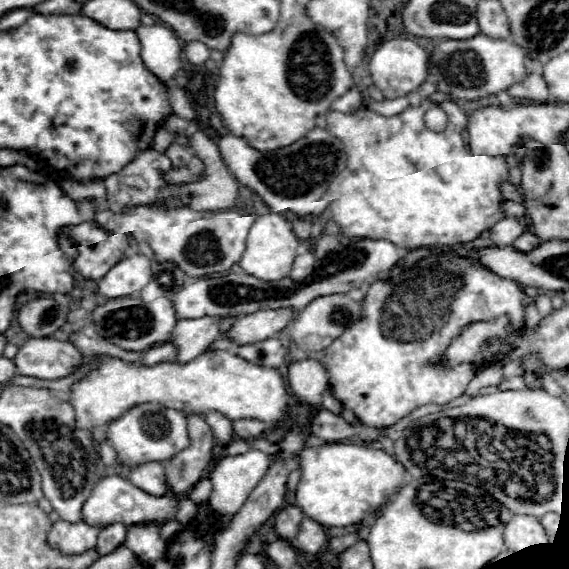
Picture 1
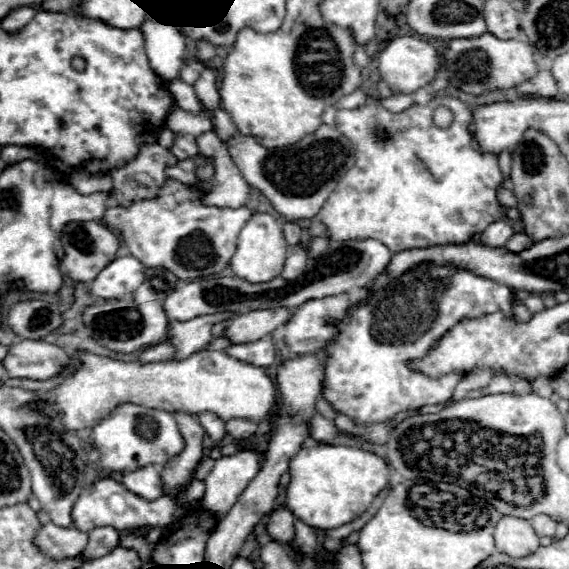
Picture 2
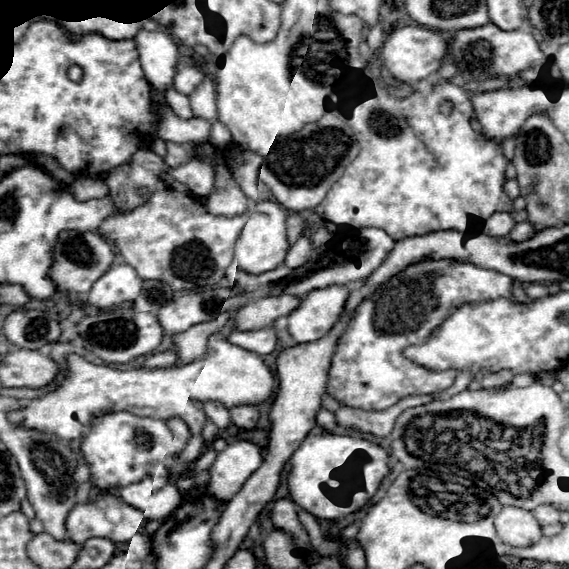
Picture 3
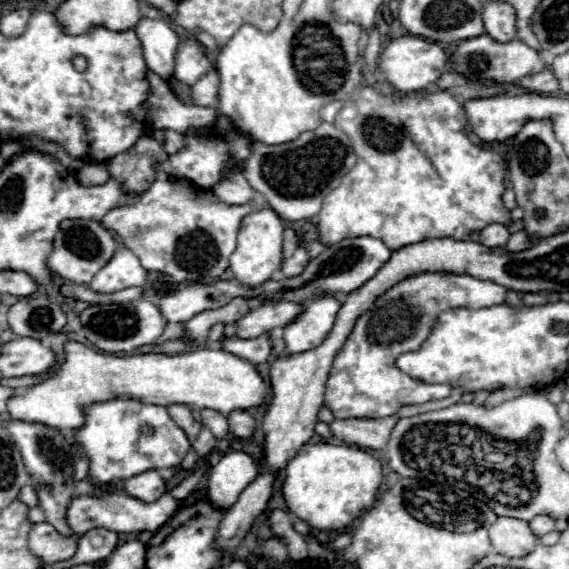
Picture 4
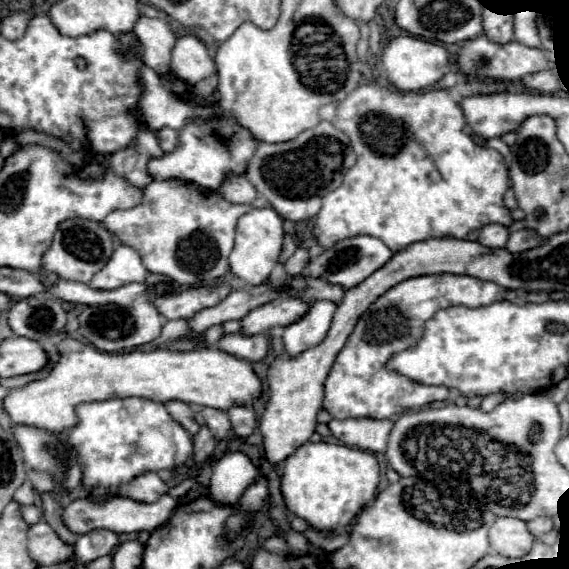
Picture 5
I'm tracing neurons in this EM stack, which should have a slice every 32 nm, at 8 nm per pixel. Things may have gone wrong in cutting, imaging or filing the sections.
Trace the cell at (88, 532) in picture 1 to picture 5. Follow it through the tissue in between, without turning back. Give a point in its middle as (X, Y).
(46, 547)

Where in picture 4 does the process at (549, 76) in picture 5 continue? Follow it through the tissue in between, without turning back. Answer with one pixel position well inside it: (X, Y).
(544, 83)

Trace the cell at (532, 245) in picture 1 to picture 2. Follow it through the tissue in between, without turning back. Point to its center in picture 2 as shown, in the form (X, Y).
(520, 242)

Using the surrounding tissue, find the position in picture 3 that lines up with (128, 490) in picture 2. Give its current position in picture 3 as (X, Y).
(125, 500)

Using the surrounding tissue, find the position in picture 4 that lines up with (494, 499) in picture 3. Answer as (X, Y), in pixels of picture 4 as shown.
(491, 509)

